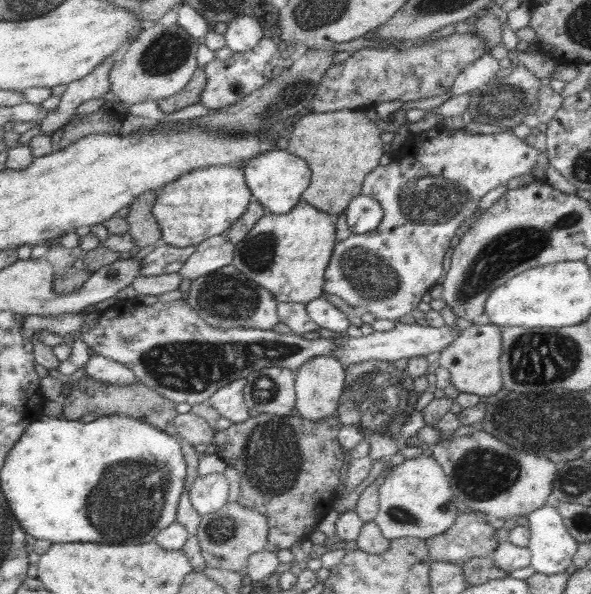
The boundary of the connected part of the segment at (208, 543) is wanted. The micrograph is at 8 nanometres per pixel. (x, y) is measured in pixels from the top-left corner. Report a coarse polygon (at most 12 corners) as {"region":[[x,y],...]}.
{"region":[[229,502],[204,515],[209,566],[242,572],[269,548],[260,510]]}

